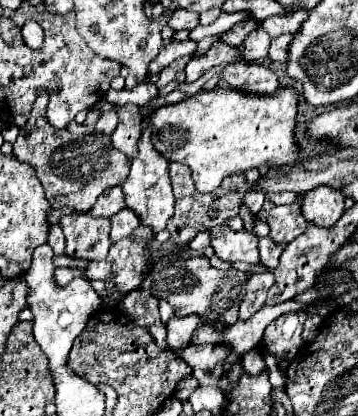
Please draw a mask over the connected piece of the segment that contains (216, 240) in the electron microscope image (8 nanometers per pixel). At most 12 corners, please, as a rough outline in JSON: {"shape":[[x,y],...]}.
{"shape":[[229,226],[211,228],[225,262],[259,264],[259,238]]}

